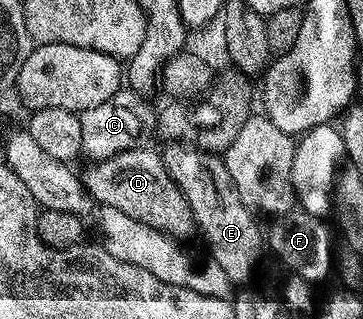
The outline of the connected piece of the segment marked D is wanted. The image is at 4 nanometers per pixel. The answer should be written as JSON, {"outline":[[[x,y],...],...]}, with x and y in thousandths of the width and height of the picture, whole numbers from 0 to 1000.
{"outline":[[[388,464],[339,470],[289,505],[237,514],[234,542],[220,545],[223,571],[270,646],[303,643],[339,661],[339,674],[361,674],[361,687],[383,687],[383,699],[405,699],[405,712],[510,749],[537,718],[526,649],[482,561],[457,536],[446,483],[435,470],[430,480],[421,467]]]}

